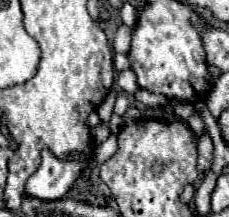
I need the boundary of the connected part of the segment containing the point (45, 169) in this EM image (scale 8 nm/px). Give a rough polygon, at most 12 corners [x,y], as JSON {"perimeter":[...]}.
{"perimeter":[[41,149],[25,193],[61,199],[83,167],[77,153],[59,159]]}

